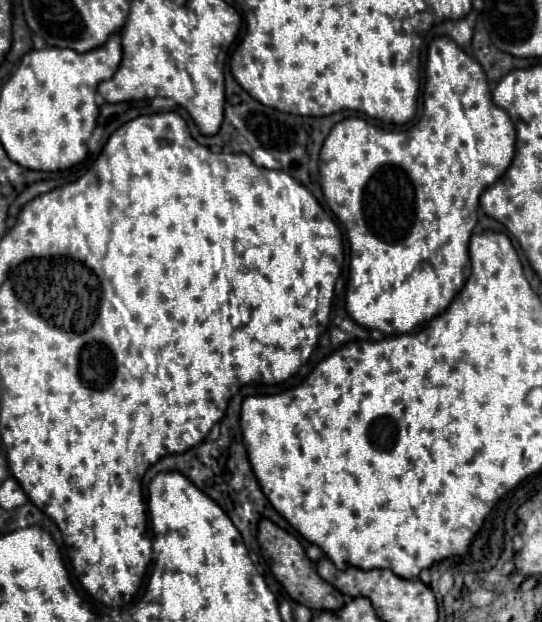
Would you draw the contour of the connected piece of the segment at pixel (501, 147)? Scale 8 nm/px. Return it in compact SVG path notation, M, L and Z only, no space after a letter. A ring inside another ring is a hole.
M434 37L428 45L428 59L426 59L426 85L424 85L424 111L430 111L430 115L422 115L416 125L412 125L406 131L394 131L386 129L382 131L380 125L372 125L362 117L348 117L336 123L326 137L322 151L320 151L320 183L324 191L324 199L332 213L338 217L338 221L346 227L346 235L350 241L350 277L346 285L346 311L354 317L356 323L378 329L386 335L402 335L402 333L414 333L418 327L426 325L430 319L446 311L454 295L462 289L466 279L470 277L470 257L468 257L468 239L472 235L472 229L476 225L476 209L478 199L486 187L496 183L504 171L508 169L512 157L515 155L516 129L506 111L502 111L498 105L494 105L490 87L486 81L486 75L480 67L480 63L470 57L464 49L460 49L450 37Z

